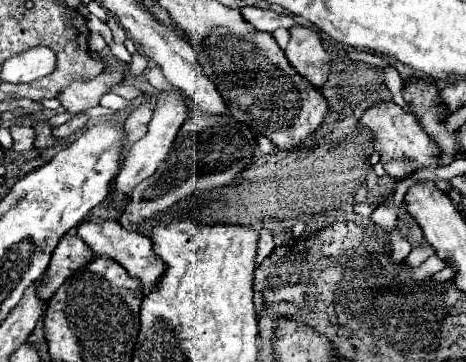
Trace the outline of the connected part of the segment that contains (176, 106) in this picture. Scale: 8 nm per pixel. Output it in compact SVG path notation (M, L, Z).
M151 67L145 75L149 79L149 83L159 91L157 97L157 107L153 111L153 119L149 121L149 131L143 139L139 139L127 153L127 159L123 161L123 167L119 171L119 175L115 177L115 185L113 185L113 201L111 201L111 209L121 209L123 207L123 201L129 197L129 193L135 189L135 185L141 183L141 179L149 177L155 173L155 169L159 167L159 163L167 157L171 145L173 145L173 139L181 127L181 123L189 117L187 115L187 105L183 101L183 97L177 93L177 89L173 85L169 85L169 81L165 81L163 73L159 67Z

